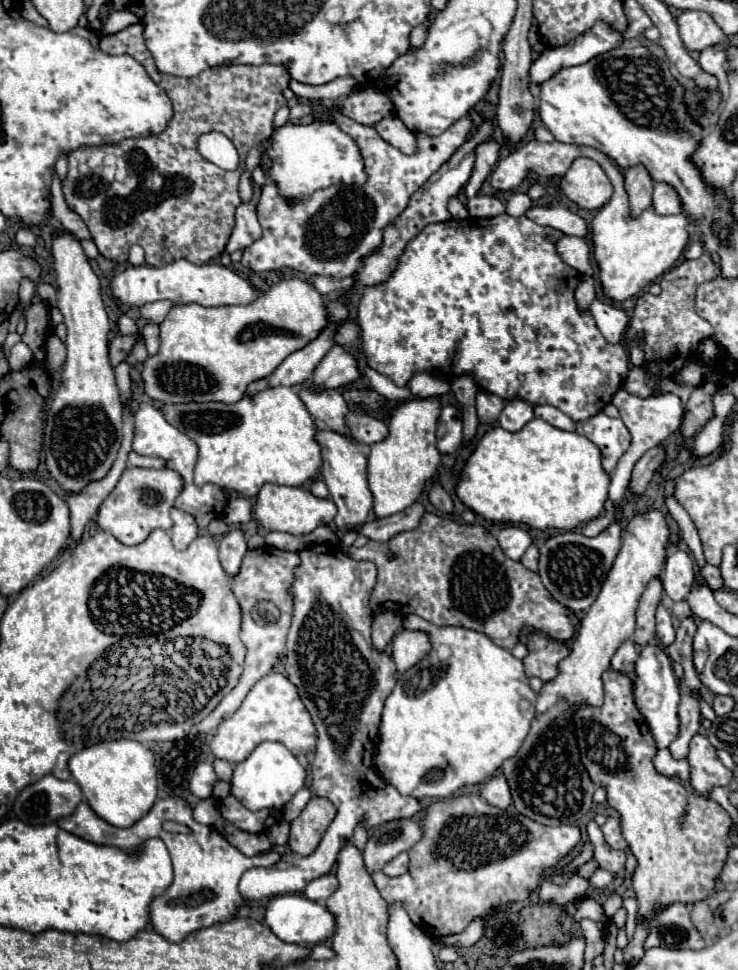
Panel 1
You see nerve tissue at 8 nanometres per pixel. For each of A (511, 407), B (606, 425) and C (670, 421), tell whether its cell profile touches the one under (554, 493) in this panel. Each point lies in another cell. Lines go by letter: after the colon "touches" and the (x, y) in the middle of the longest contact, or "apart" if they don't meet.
A: touches (516, 431)
B: touches (596, 446)
C: touches (609, 486)

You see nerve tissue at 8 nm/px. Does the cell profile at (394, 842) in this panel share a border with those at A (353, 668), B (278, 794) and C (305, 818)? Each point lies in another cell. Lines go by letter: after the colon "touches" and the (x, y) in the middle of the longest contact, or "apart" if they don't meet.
A: touches (392, 820)
B: apart
C: apart

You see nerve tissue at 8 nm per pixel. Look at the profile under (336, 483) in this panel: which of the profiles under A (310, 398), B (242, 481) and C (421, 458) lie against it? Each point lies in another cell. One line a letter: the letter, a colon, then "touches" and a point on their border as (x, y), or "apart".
A: touches (335, 432)
B: touches (321, 450)
C: touches (368, 483)

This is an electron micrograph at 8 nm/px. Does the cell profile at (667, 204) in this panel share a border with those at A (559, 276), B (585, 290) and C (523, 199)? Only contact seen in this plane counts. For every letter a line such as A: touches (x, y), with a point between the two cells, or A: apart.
A: apart
B: apart
C: apart

